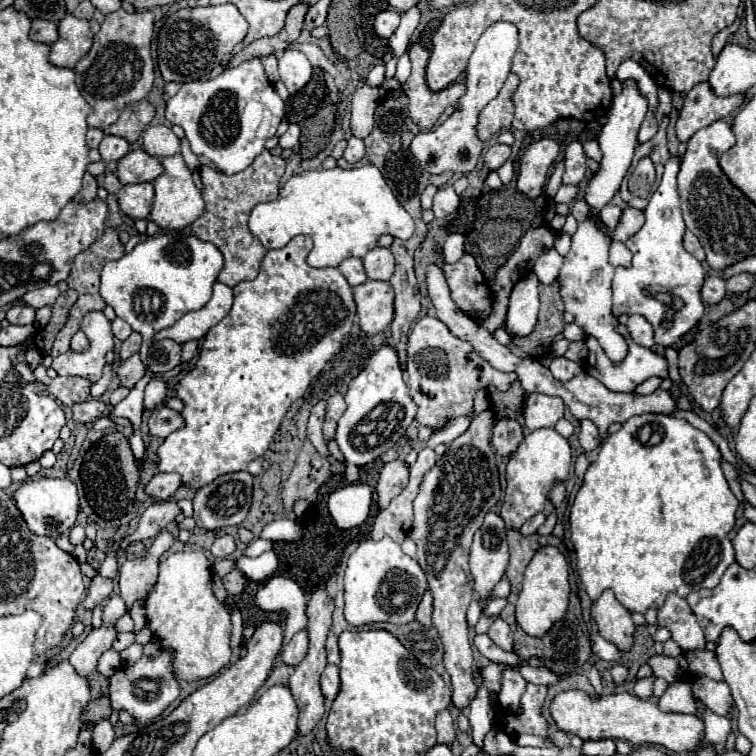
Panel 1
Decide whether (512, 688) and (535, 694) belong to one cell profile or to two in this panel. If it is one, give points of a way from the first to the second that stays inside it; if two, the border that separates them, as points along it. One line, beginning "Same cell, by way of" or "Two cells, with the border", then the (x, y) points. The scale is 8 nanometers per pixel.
Two cells, with the border (497, 692), (497, 700), (503, 707), (503, 710), (508, 713), (515, 713), (519, 711), (520, 699), (526, 692), (527, 682)

